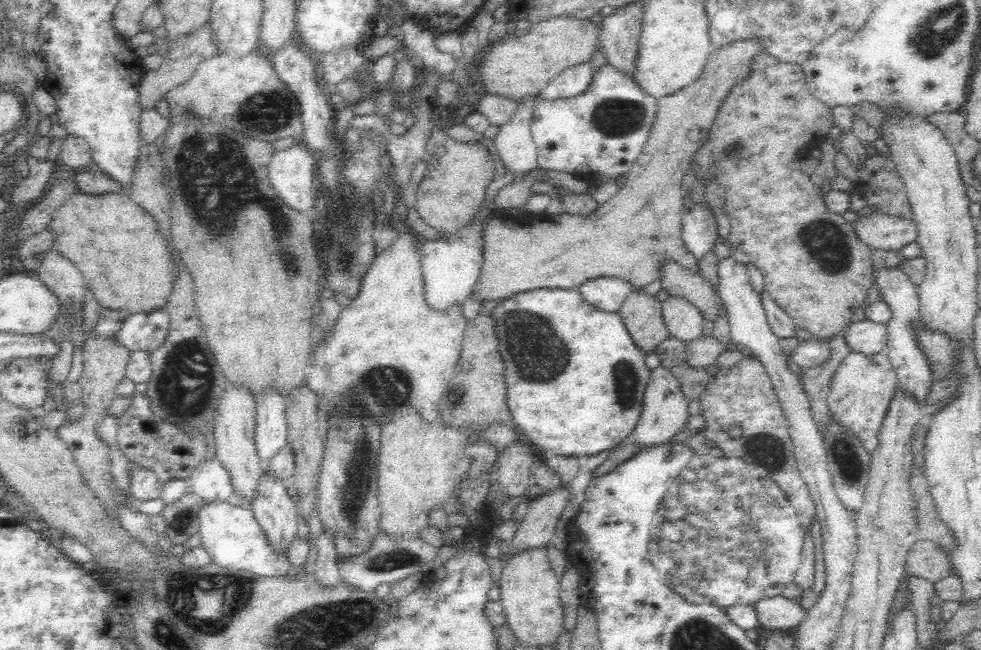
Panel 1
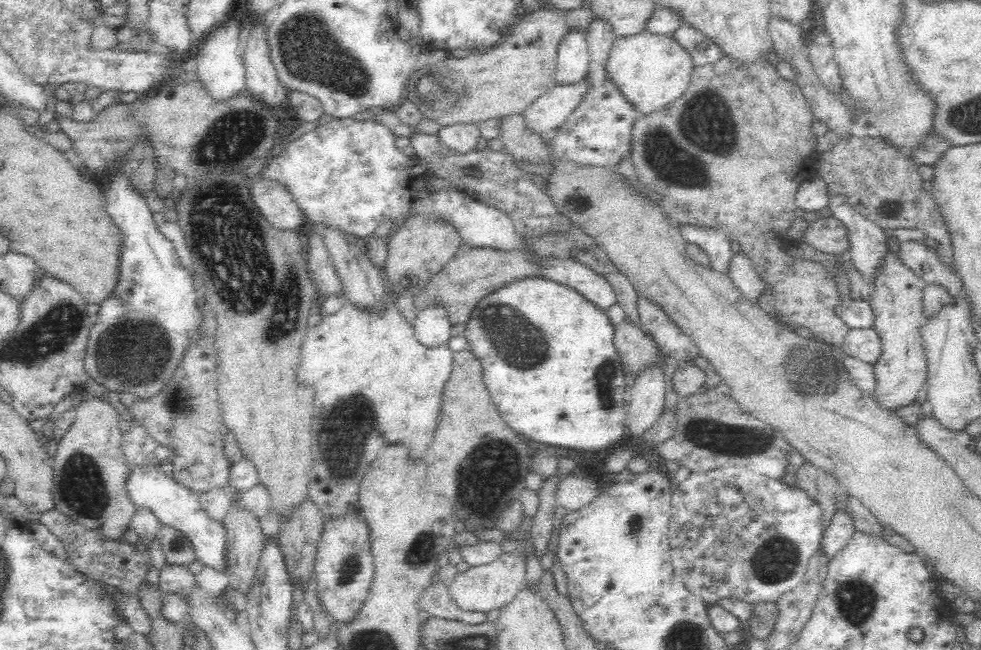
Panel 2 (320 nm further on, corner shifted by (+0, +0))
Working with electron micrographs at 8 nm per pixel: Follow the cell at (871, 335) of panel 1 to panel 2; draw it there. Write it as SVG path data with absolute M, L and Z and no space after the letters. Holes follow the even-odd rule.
M874 327L851 328L838 350L874 365L882 354L882 339Z

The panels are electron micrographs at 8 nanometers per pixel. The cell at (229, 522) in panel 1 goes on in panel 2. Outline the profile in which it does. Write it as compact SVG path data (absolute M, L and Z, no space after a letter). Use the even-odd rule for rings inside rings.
M160 468L137 469L131 472L127 483L128 495L134 506L150 507L161 524L172 525L189 538L197 560L214 568L222 574L228 572L226 527L220 519L214 519L199 503L199 496L192 490L176 483L173 478L164 474Z

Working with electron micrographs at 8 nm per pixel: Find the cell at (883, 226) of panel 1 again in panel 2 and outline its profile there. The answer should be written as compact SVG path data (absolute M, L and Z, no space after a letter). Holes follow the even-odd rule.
M830 216L809 222L799 241L824 253L847 256L850 248L850 231L842 221Z

